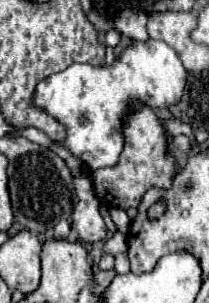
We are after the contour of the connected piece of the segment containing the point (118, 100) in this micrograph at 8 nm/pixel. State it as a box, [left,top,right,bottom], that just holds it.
[33,39,187,171]

